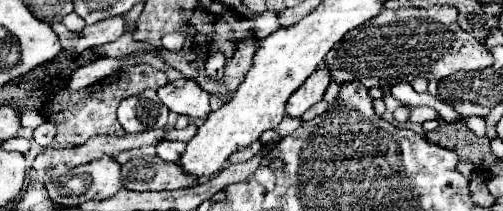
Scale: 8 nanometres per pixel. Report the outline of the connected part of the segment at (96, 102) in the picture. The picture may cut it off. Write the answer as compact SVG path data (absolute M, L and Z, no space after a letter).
M137 64L137 66L127 66L119 70L117 74L101 80L99 84L91 88L83 88L79 92L69 94L65 88L57 88L57 114L45 116L47 120L57 122L57 136L55 140L61 144L85 144L89 138L99 136L99 134L111 134L111 136L123 136L125 130L117 120L117 106L121 100L141 94L147 88L161 88L167 84L167 76L159 70L153 70L149 64Z

